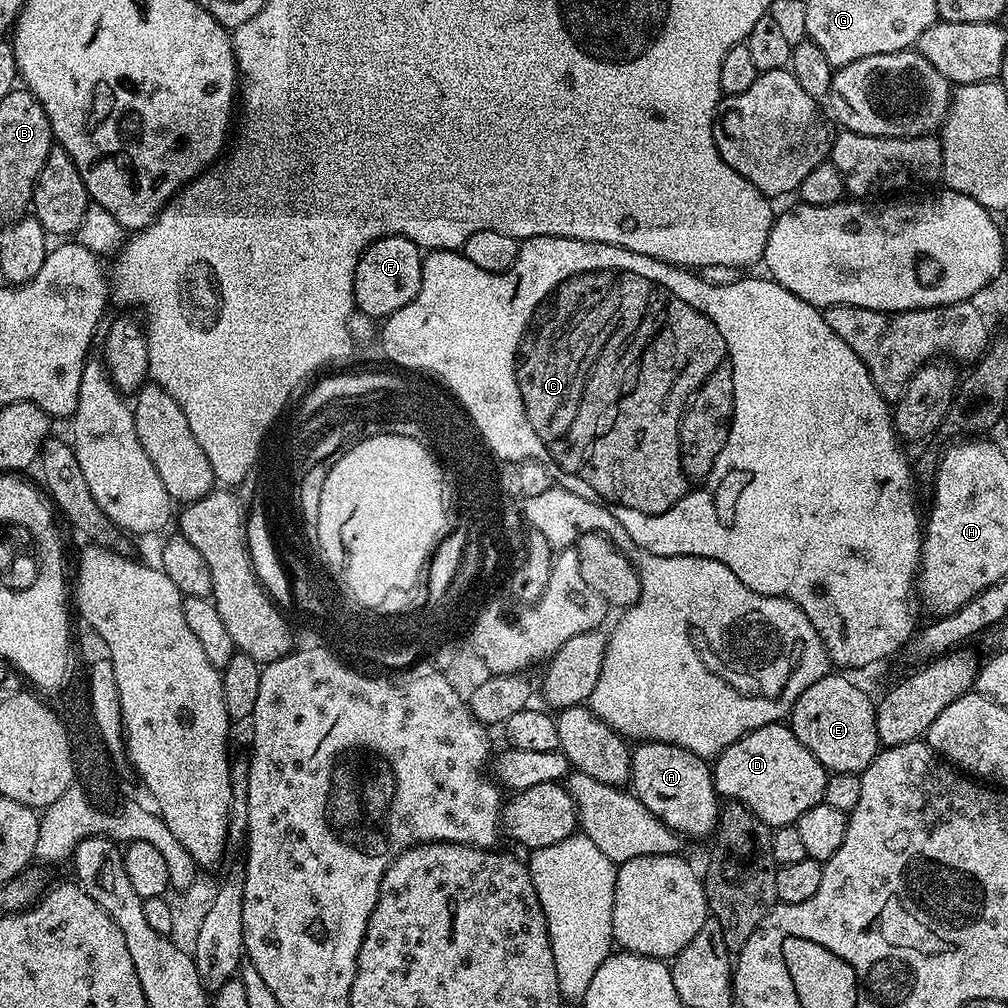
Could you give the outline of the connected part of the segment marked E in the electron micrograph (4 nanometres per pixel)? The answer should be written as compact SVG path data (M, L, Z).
M829 674L818 678L814 686L806 686L802 694L794 702L790 713L790 727L792 733L818 758L818 762L829 773L833 772L855 772L857 774L864 772L870 762L874 762L877 752L882 745L878 738L878 726L876 725L876 704L871 700L858 685L852 680L847 680L847 675Z

